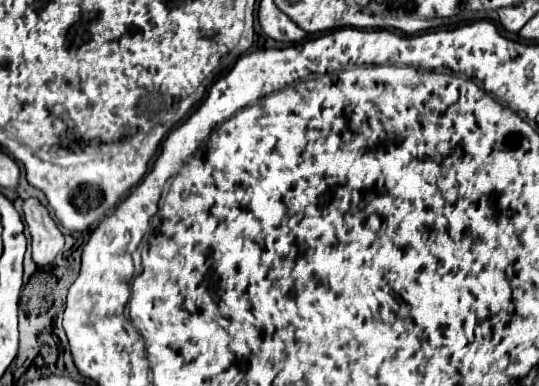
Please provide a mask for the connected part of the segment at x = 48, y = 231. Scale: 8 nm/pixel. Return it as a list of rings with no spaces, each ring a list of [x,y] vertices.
[[[27,199],[23,203],[25,221],[31,233],[31,247],[33,247],[33,261],[39,267],[51,265],[55,257],[61,253],[65,237],[57,227],[55,219],[49,215],[47,207],[41,205],[39,199]]]

